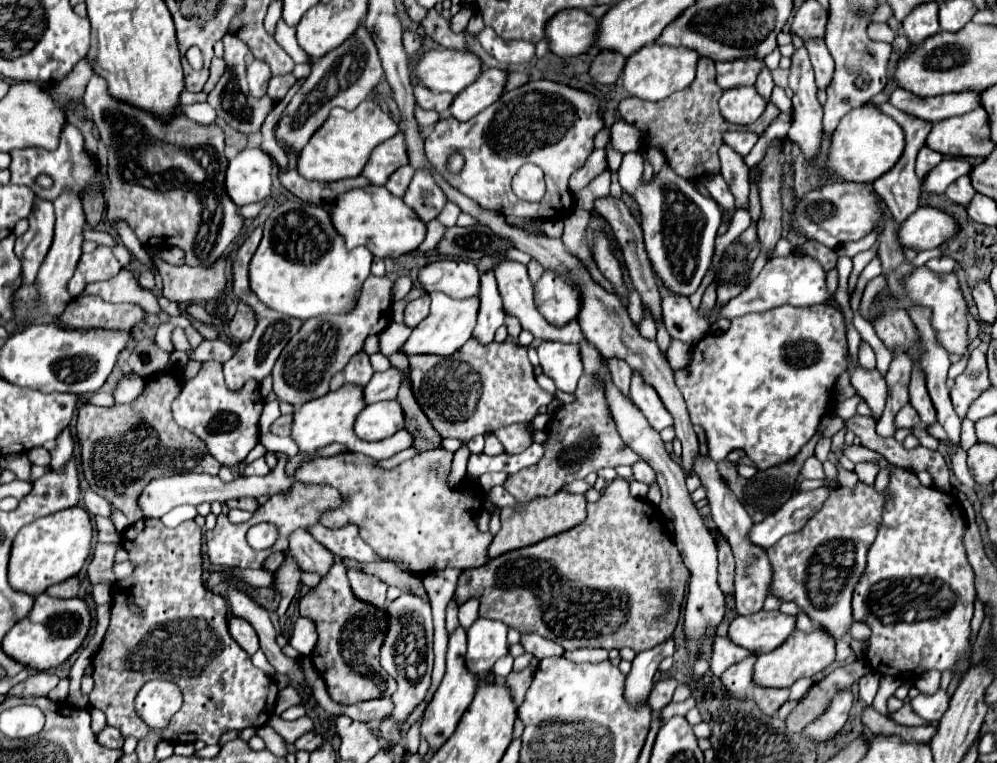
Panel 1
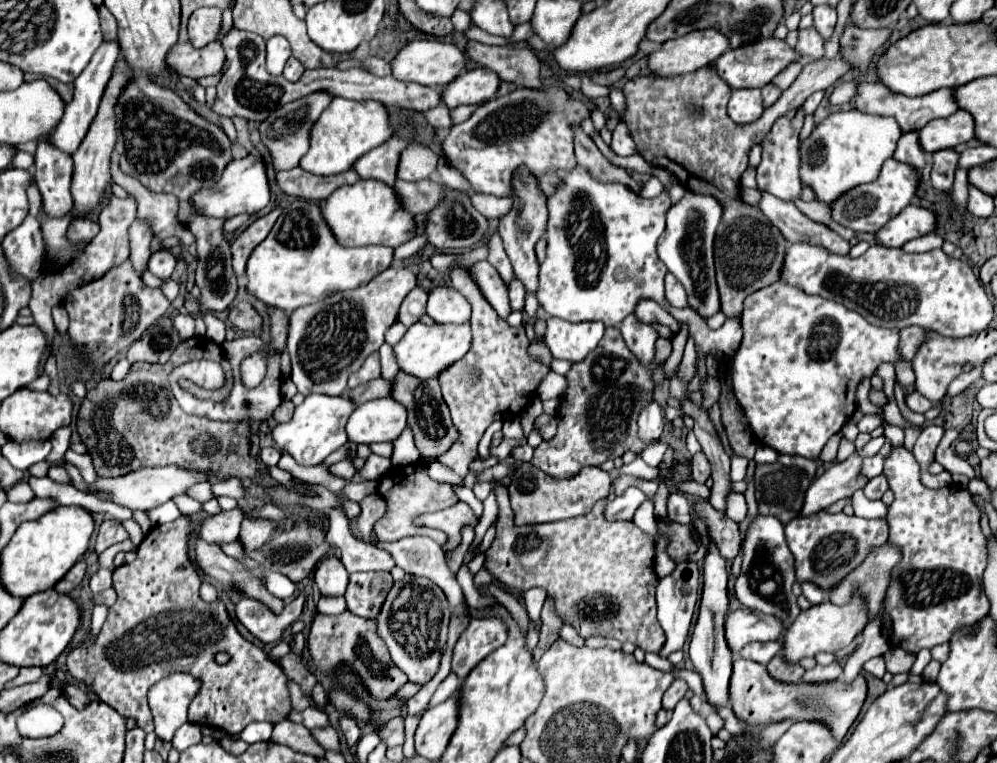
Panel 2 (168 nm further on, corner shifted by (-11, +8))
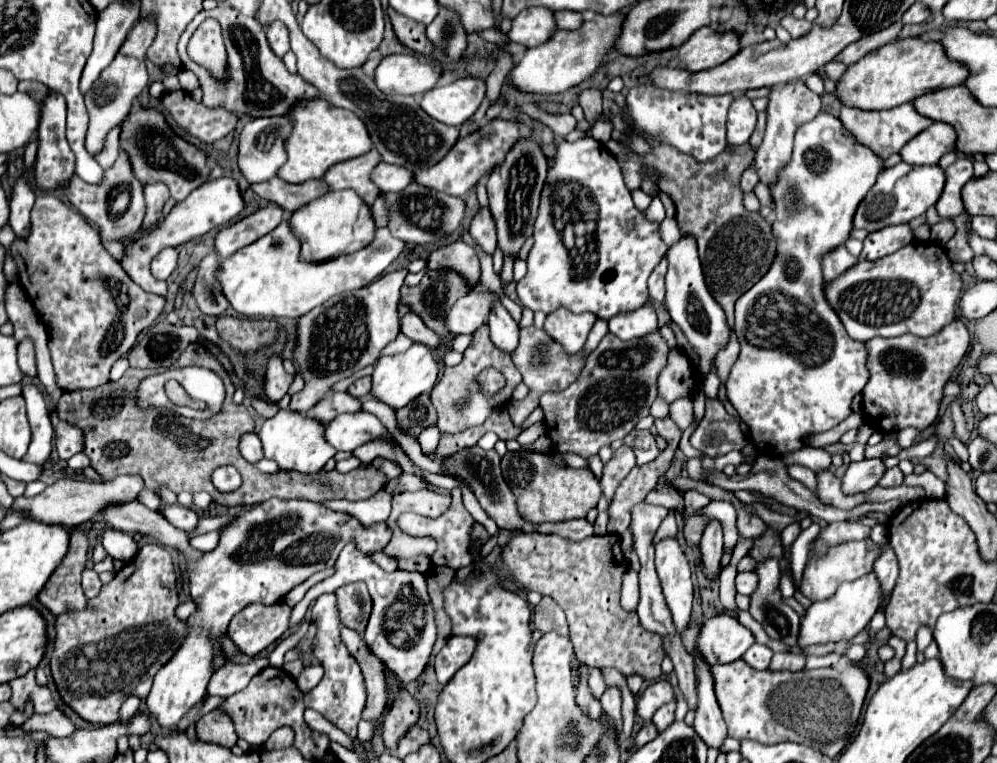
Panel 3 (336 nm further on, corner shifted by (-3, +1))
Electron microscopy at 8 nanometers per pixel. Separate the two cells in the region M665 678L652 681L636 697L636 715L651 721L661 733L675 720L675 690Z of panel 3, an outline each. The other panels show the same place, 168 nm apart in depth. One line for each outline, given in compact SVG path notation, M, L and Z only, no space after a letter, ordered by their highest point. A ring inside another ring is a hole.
M665 678L652 681L636 697L636 715L650 721L656 710L668 702L675 701L675 690Z
M675 701L668 702L661 708L657 709L653 718L651 718L651 722L655 724L657 733L661 733L664 729L668 728L668 725L673 724L675 720L675 709L676 704Z

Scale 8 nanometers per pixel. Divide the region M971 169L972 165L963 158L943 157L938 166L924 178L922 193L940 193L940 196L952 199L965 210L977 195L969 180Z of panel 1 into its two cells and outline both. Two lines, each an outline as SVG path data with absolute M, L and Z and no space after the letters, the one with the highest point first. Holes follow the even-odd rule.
M943 157L938 166L924 178L922 193L940 193L940 196L944 196L945 189L958 177L969 174L971 169L972 165L963 158Z
M969 174L958 177L957 181L952 182L948 188L945 189L944 198L952 199L954 203L962 205L962 210L968 208L971 204L972 198L975 197L976 191L972 188L969 180Z

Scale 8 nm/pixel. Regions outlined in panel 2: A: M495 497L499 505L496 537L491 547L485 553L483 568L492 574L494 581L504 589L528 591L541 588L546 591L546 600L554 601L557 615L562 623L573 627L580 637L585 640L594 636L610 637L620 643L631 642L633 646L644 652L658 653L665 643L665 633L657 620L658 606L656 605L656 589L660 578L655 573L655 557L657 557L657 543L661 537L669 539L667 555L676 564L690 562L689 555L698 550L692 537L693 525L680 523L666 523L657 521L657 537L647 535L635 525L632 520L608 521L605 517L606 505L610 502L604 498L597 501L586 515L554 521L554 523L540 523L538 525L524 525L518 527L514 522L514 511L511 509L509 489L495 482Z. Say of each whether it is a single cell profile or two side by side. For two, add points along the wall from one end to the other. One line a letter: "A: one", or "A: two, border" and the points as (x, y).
A: one

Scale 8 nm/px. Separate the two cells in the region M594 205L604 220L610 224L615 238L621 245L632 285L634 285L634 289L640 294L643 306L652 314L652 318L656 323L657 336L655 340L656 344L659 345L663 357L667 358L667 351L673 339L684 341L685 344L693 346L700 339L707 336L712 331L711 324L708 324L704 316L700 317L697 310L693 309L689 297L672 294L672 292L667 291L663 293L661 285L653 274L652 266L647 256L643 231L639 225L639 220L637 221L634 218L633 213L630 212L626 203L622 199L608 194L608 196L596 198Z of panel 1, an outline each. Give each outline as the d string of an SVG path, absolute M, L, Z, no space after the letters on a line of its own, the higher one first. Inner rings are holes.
M610 194L602 198L596 198L594 205L595 209L599 211L604 220L610 224L615 238L621 245L623 257L625 259L625 265L628 268L628 273L630 275L630 279L632 280L632 285L634 285L634 289L640 294L643 306L645 306L645 309L648 310L650 314L652 314L652 318L656 323L656 344L659 345L660 352L662 353L663 357L667 358L667 351L668 348L670 348L673 338L670 336L664 326L661 307L661 296L663 289L653 274L652 266L645 249L643 231L639 225L639 220L637 221L637 219L634 218L632 215L633 213L630 212L630 209L628 209L628 206L626 203L624 203L624 201L622 201L622 199L613 197Z
M664 291L661 307L665 329L673 339L693 346L712 331L711 324L693 309L689 297Z

